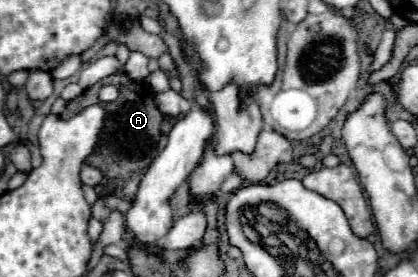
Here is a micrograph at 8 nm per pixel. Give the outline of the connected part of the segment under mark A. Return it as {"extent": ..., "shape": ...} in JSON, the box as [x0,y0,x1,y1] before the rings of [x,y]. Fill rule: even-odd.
{"extent":[62,72,162,194],"shape":[[[122,72],[120,74],[112,74],[112,76],[104,78],[104,80],[100,80],[92,88],[84,90],[84,94],[80,94],[72,102],[68,102],[62,118],[72,118],[78,112],[82,112],[86,106],[92,106],[92,104],[100,104],[106,110],[106,132],[108,132],[106,136],[110,136],[110,140],[116,140],[116,146],[114,144],[108,144],[106,152],[92,154],[92,156],[86,158],[86,162],[90,166],[98,168],[102,172],[102,176],[106,180],[110,180],[110,182],[102,182],[100,186],[104,186],[112,194],[118,188],[118,184],[114,184],[116,180],[128,180],[132,174],[138,174],[138,172],[146,170],[152,164],[152,160],[156,158],[156,154],[158,154],[158,138],[160,138],[162,114],[160,114],[160,110],[154,104],[154,94],[144,84],[132,82]],[[106,84],[114,84],[120,90],[120,96],[118,96],[116,102],[104,104],[104,102],[98,100],[98,92]]]}

